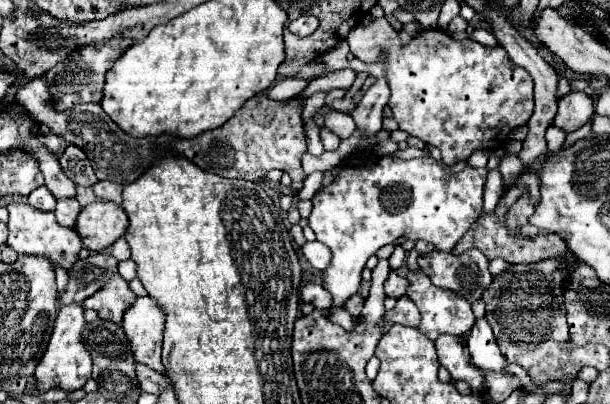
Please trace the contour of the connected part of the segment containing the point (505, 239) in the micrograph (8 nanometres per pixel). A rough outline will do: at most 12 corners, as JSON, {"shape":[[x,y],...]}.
{"shape":[[510,188],[482,214],[454,254],[482,250],[490,260],[536,264],[566,252],[564,236],[510,238],[504,212],[520,196]]}

